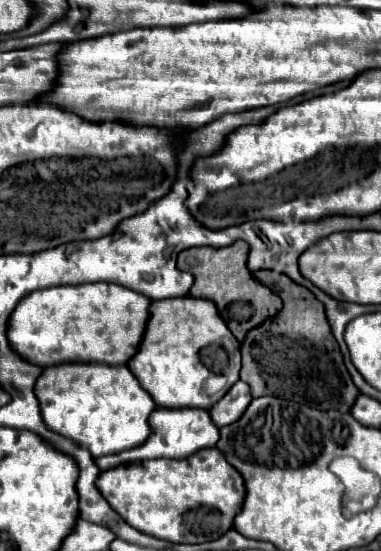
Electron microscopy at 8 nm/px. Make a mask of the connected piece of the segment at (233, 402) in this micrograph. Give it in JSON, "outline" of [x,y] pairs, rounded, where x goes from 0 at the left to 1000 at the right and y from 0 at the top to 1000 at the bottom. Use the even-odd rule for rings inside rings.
{"outline":[[[625,690],[625,697],[614,697],[588,715],[588,722],[572,726],[562,733],[562,740],[551,740],[551,759],[562,762],[562,770],[572,770],[572,777],[609,770],[640,751],[640,744],[651,740],[656,730],[661,730],[656,704]]]}

